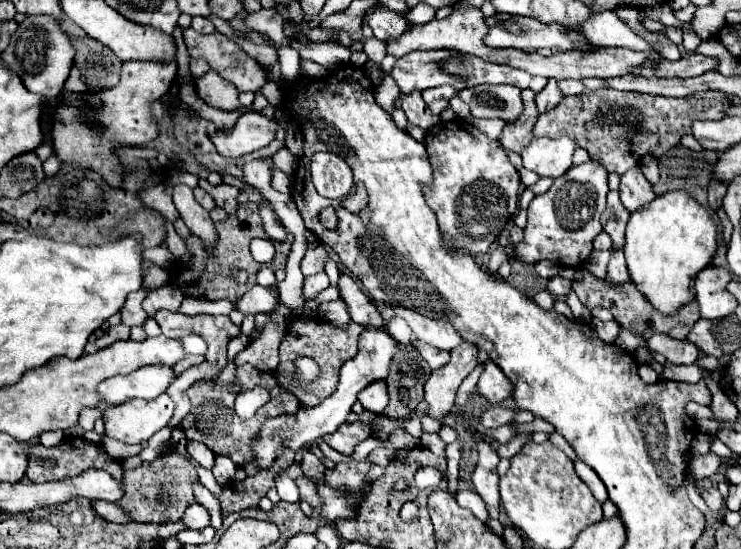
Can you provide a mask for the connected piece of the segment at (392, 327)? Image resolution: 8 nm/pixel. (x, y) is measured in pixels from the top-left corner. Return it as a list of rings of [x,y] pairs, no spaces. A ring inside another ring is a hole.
[[[392,318],[388,322],[388,334],[394,340],[398,340],[398,342],[406,342],[406,340],[412,338],[412,330],[410,330],[410,326],[402,318]]]

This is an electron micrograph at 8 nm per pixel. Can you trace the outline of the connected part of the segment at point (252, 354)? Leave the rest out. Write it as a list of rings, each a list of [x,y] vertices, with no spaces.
[[[268,322],[262,334],[234,358],[236,366],[250,363],[261,371],[276,370],[278,368],[278,346],[282,342],[284,332],[286,332],[286,326]]]

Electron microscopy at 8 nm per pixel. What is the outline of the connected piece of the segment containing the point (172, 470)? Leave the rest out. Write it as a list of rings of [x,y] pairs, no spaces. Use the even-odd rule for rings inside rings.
[[[162,452],[158,460],[144,462],[140,468],[124,472],[124,496],[118,504],[134,522],[176,522],[184,516],[186,506],[194,504],[192,482],[196,480],[198,476],[192,464],[180,452]]]

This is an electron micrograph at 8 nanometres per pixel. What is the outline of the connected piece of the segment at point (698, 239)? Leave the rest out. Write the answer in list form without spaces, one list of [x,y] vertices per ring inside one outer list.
[[[684,190],[656,196],[628,220],[624,254],[630,280],[662,314],[674,314],[694,300],[694,278],[712,262],[714,252],[716,226],[710,214]]]

